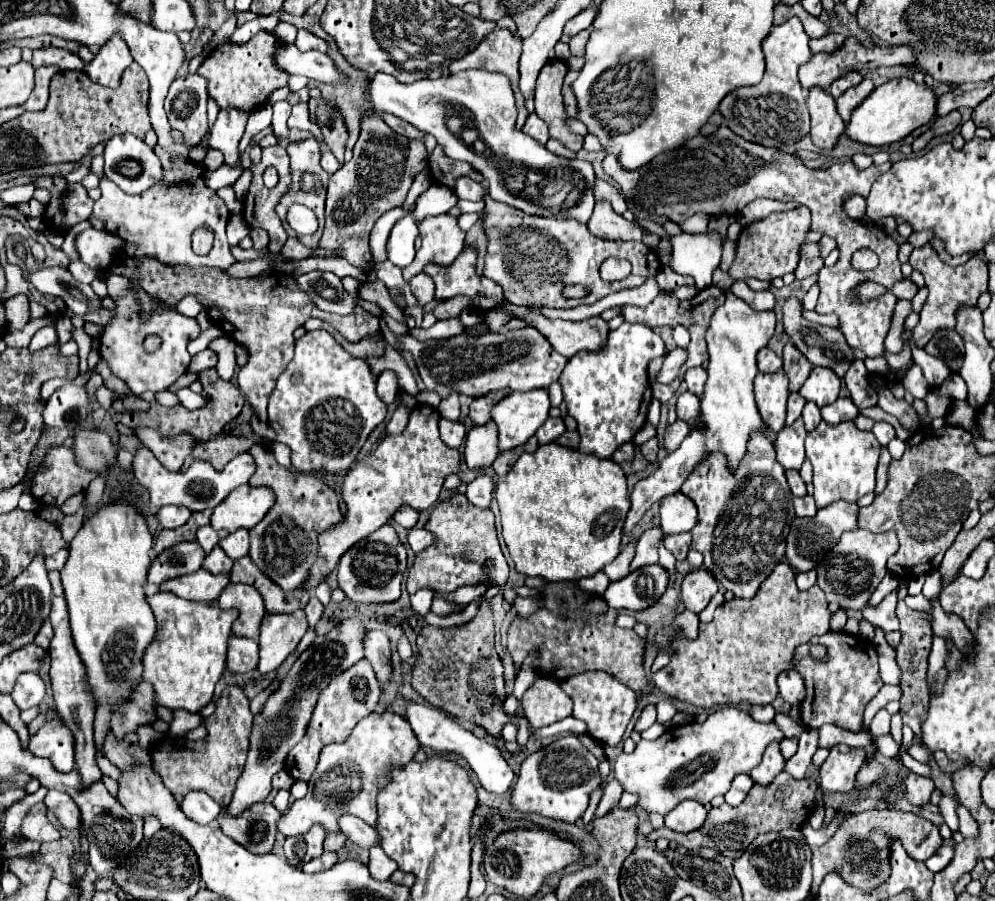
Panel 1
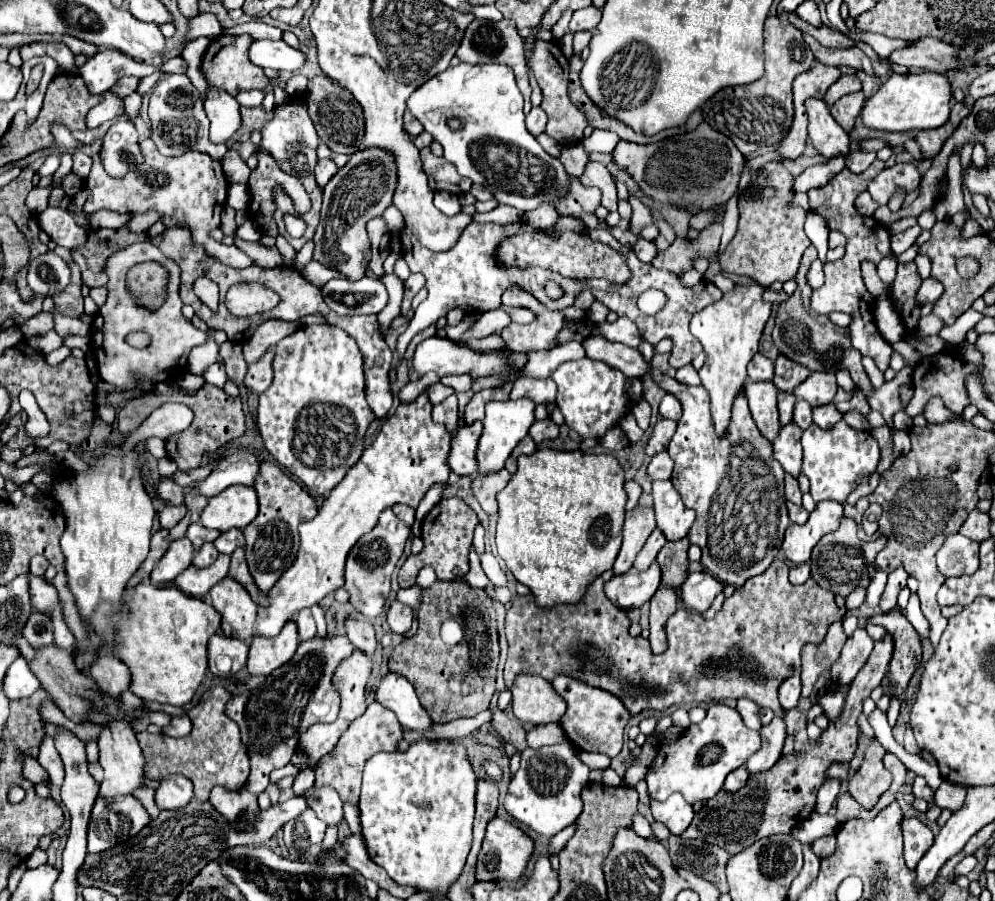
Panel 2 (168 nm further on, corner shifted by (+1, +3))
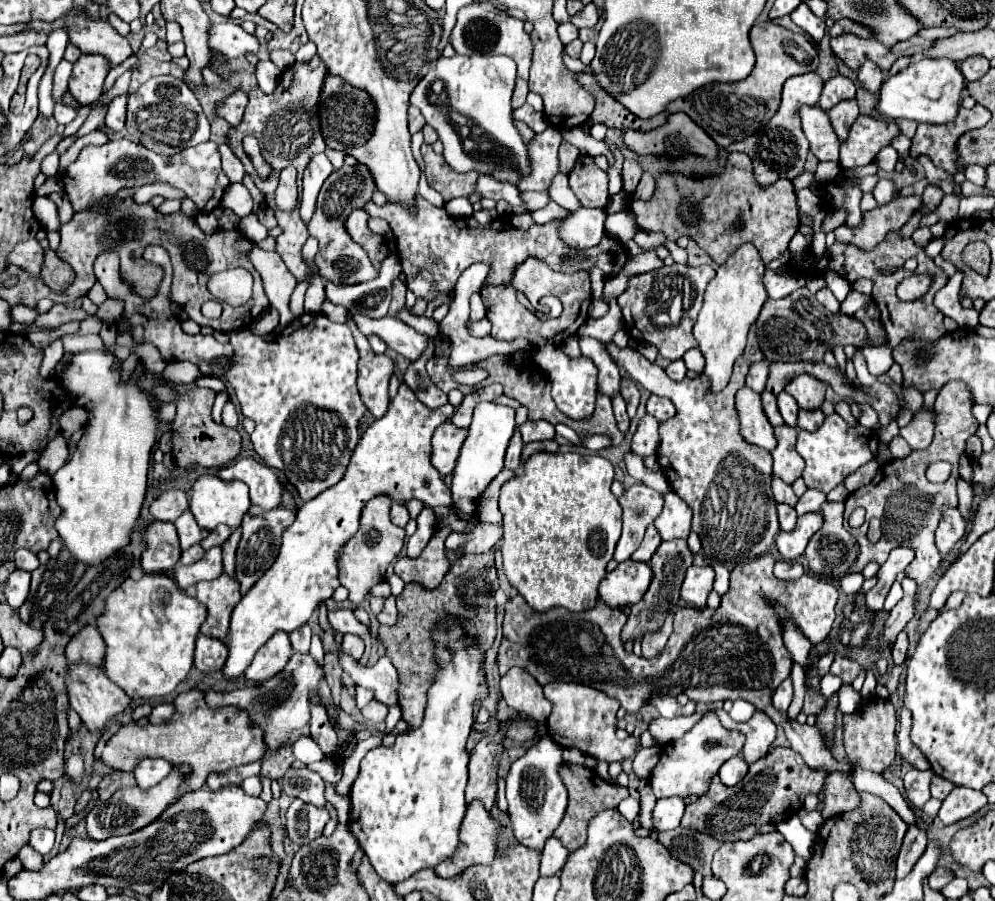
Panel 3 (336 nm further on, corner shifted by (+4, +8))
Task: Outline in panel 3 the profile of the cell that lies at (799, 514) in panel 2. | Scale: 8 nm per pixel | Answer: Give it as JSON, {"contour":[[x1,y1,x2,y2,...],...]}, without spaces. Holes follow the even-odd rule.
{"contour":[[778,504,778,522,780,522,782,532,794,530,794,526,796,526,796,510,786,506,786,504]]}

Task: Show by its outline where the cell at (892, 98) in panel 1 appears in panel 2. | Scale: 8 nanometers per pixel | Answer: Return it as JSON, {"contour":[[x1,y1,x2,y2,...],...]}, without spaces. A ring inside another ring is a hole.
{"contour":[[893,73,879,87,879,91,865,101,861,121,869,129,877,131,921,131,935,129,949,119,951,85,941,73,899,75]]}

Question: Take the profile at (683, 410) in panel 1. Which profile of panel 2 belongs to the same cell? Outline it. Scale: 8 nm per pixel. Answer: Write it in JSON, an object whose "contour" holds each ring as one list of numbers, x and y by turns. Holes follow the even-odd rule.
{"contour":[[665,395,661,405,659,405,659,413,667,419,673,419,673,421,679,421,681,419,681,413,683,413,683,407,679,403,679,399,675,399,673,395]]}

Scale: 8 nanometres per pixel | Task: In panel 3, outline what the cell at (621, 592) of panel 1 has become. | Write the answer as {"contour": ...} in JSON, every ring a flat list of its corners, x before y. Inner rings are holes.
{"contour":[[626,560,616,570,608,572,600,582,600,598,614,608,626,608,640,602,652,580,652,570,646,562]]}

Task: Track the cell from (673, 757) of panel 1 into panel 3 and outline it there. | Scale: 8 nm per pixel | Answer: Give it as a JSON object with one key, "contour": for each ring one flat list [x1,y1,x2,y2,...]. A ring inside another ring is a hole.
{"contour":[[706,714,696,726,692,726,682,740,674,740,662,748,660,762,652,770,650,776,650,786,654,786,656,798,666,798,666,796,702,796,704,790,708,790,712,776,718,774,720,766,742,752,744,746,744,734,736,730,726,730,720,720,714,714]]}

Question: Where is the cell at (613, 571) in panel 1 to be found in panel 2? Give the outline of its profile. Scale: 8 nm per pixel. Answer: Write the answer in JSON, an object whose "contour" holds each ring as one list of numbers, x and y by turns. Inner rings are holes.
{"contour":[[635,507,627,513,625,525,623,525,623,545,617,555,617,561,613,565,613,573,627,573,633,567,633,561,641,547,645,545,647,537,655,529,655,517,653,509]]}

